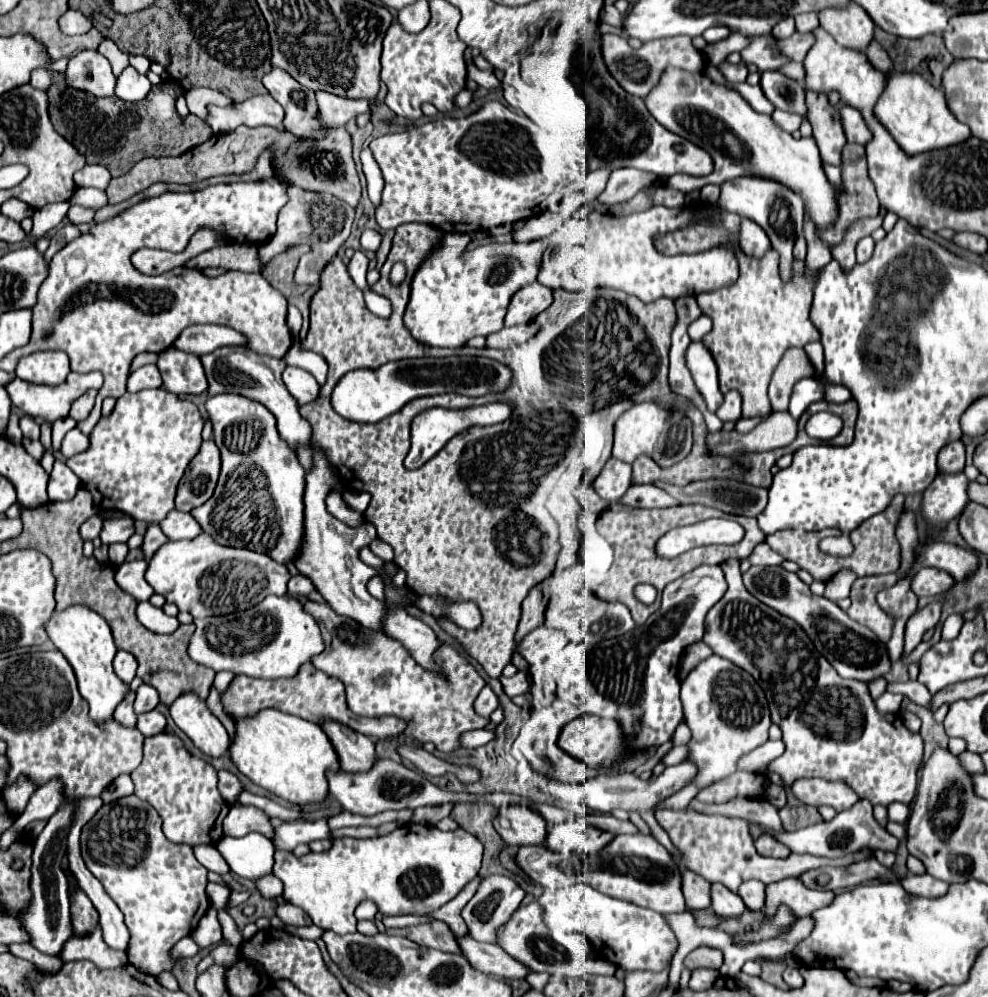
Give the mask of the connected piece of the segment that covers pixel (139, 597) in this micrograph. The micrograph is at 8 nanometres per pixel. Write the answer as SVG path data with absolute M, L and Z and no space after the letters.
M132 560L132 562L124 562L124 564L116 566L118 586L124 592L128 592L136 602L144 602L154 594L152 586L144 578L146 566L148 566L146 560Z

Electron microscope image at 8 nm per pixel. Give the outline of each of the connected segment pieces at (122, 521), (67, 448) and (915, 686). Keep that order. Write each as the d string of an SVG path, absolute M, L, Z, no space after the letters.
M112 518L106 520L100 532L100 540L104 544L114 544L114 542L126 542L134 534L134 522L132 518Z
M72 428L70 432L66 432L64 440L62 440L62 446L60 446L60 454L64 460L68 460L70 456L74 454L80 454L82 448L88 446L88 436L82 434L78 428Z
M910 680L910 682L890 682L888 684L888 692L892 694L904 694L908 696L912 702L930 708L932 704L932 694L918 682L918 680Z

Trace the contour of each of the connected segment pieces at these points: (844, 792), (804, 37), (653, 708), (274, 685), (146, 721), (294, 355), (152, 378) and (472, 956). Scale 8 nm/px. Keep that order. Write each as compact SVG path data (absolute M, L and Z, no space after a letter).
M800 778L792 784L792 792L810 806L830 805L836 812L852 808L860 800L846 784L830 784L822 778Z
M794 32L794 36L790 36L788 40L778 40L778 46L780 46L780 52L784 52L788 58L792 58L794 62L802 62L808 50L814 46L814 42L816 42L816 36L812 32L808 34Z
M700 566L680 578L676 588L662 592L662 606L646 624L632 632L604 640L582 650L580 644L568 644L562 652L562 664L556 668L556 686L546 698L538 698L526 726L518 734L518 748L536 772L544 772L554 780L584 782L600 772L588 772L580 760L558 748L558 736L564 724L590 712L620 720L624 734L632 740L632 748L660 746L670 740L676 726L682 722L680 678L672 672L680 664L686 646L702 640L704 618L708 610L722 598L728 588L721 566Z
M302 664L296 676L292 678L276 678L276 680L252 680L248 676L236 674L224 692L220 692L220 702L224 706L224 714L232 720L240 720L246 716L256 716L264 708L276 708L286 714L294 714L314 724L322 724L324 720L334 720L346 724L348 728L366 734L366 736L396 736L402 732L402 720L396 718L360 718L346 706L344 684L338 678L332 678L312 664Z
M150 710L150 712L144 712L138 716L138 730L144 734L144 736L156 736L164 730L166 726L166 718L158 712L158 710Z
M294 342L292 348L288 350L288 354L284 356L286 362L290 366L298 366L298 368L304 368L306 372L314 374L314 378L318 380L318 384L322 386L324 380L326 380L326 372L328 372L328 364L322 356L318 356L316 352L310 352L306 348L302 348L300 342Z
M146 364L128 376L128 392L158 388L158 386L162 386L162 380L160 380L160 372L156 364Z
M470 936L458 938L458 942L460 942L464 956L472 964L472 968L476 968L484 974L490 974L490 976L496 976L502 980L522 980L530 972L528 968L524 968L524 964L520 964L518 960L512 960L496 944L476 942Z

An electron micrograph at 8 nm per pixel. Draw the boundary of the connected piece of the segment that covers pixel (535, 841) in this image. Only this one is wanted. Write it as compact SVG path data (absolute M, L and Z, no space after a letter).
M524 806L500 808L494 828L502 840L512 846L542 846L548 836L546 820Z

